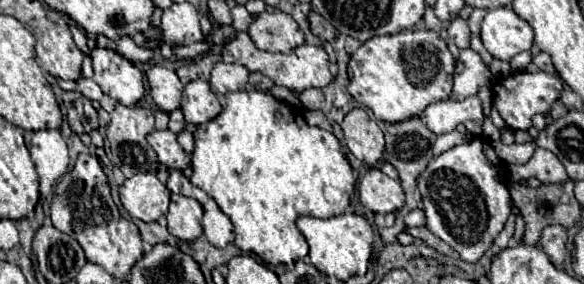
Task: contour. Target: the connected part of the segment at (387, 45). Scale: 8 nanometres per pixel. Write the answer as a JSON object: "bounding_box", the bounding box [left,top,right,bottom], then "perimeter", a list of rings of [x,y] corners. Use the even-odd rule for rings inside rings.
{"bounding_box":[347,30,455,122],"perimeter":[[[403,30],[391,36],[373,36],[363,42],[363,46],[351,54],[349,60],[349,86],[347,92],[363,106],[367,106],[377,120],[383,122],[403,122],[411,116],[421,116],[423,110],[439,100],[447,100],[453,88],[455,58],[445,46],[445,40],[431,30]]]}

